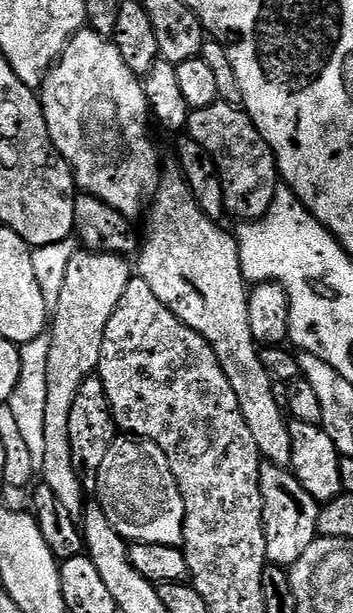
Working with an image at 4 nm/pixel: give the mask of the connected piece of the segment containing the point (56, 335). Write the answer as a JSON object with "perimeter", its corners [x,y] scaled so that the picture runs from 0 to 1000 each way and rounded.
{"perimeter":[[[218,406],[198,418],[198,432],[187,436],[187,463],[176,463],[176,476],[153,493],[153,511],[142,519],[142,543],[133,546],[136,579],[130,581],[130,659],[119,679],[119,757],[108,762],[110,778],[122,791],[164,809],[164,822],[215,842],[244,824],[238,812],[241,788],[204,760],[198,737],[198,666],[210,661],[210,646],[221,646],[221,633],[249,617],[275,608],[289,561],[300,548],[300,529],[312,529],[312,515],[323,515],[323,502],[334,502],[334,489],[346,476],[357,476],[357,463],[380,452],[380,440],[363,436],[365,423],[334,414],[297,414],[280,408]]]}

